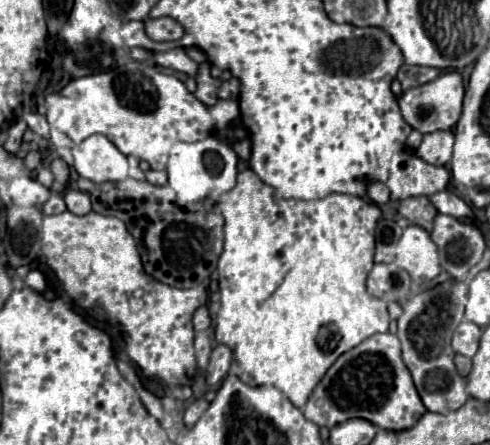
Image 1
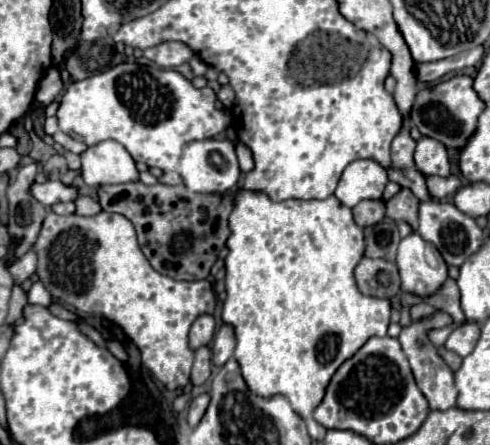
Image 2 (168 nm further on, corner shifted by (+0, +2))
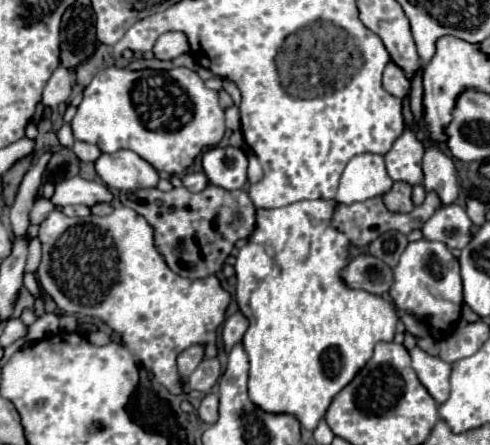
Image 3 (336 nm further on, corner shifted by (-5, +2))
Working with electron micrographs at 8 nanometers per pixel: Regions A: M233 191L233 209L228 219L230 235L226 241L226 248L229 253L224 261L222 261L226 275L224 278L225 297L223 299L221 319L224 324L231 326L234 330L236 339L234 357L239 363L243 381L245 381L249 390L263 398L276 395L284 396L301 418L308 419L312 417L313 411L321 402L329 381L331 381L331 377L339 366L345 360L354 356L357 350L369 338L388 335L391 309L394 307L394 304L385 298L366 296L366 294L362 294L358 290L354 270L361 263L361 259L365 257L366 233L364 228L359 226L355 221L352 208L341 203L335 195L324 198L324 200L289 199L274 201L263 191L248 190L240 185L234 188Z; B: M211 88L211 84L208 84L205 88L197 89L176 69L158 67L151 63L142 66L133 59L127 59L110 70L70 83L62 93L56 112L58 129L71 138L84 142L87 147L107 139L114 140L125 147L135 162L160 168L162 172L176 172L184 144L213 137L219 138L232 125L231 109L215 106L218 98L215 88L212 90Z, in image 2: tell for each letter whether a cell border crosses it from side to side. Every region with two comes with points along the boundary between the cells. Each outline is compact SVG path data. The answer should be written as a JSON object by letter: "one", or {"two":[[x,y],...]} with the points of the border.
{"A":"one","B":"one"}

